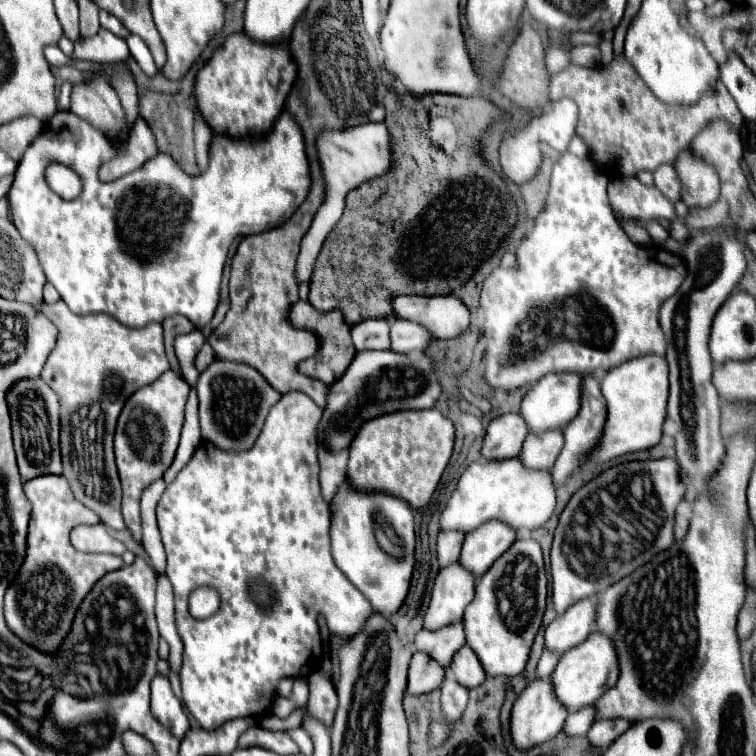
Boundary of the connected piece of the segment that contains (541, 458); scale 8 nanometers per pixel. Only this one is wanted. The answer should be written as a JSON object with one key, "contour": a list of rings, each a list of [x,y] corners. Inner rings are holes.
{"contour":[[[544,431],[544,435],[528,435],[520,457],[530,469],[552,469],[558,453],[564,447],[564,435],[560,431]]]}

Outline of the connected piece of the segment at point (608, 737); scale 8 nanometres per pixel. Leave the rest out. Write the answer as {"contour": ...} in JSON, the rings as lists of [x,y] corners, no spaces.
{"contour":[[[602,719],[602,721],[596,721],[592,725],[592,729],[588,731],[588,739],[592,745],[606,749],[630,725],[632,725],[632,721],[626,721],[626,719]]]}

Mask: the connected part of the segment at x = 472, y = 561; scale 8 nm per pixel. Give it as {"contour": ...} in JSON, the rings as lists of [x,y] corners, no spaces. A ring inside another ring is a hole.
{"contour":[[[484,523],[484,527],[466,535],[460,563],[480,577],[516,539],[518,533],[508,523]]]}

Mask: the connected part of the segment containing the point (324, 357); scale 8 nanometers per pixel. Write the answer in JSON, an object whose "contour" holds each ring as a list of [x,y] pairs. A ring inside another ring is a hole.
{"contour":[[[298,301],[292,311],[290,311],[290,321],[292,325],[296,327],[308,327],[308,329],[314,329],[320,337],[320,349],[314,357],[310,359],[304,359],[300,365],[298,365],[298,371],[302,375],[308,375],[312,379],[320,379],[324,381],[326,385],[330,383],[336,383],[334,379],[340,377],[348,365],[352,363],[354,355],[356,355],[356,347],[352,343],[352,335],[350,335],[350,325],[344,323],[344,317],[340,315],[340,311],[328,311],[328,313],[322,313],[322,311],[314,311],[314,307],[308,303],[308,301]]]}

